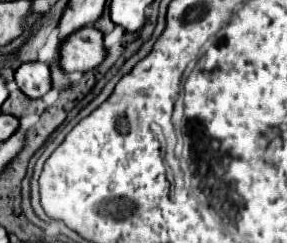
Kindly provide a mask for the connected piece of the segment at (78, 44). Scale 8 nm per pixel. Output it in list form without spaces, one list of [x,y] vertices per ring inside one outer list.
[[[95,27],[81,29],[75,37],[67,39],[63,45],[63,67],[67,73],[87,73],[99,67],[107,57],[107,49],[103,45],[103,33]]]

